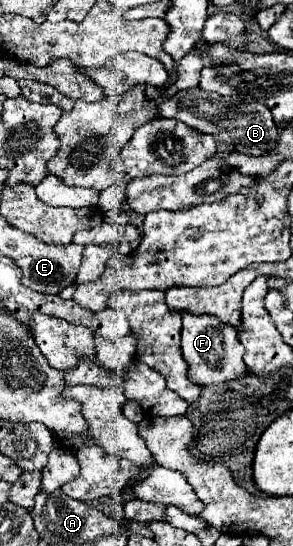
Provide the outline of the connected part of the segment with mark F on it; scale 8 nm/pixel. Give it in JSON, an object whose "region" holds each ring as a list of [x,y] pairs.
{"region":[[[182,314],[182,356],[188,364],[190,382],[202,388],[246,376],[246,364],[242,360],[244,350],[236,330],[232,326],[222,326],[216,318],[194,318],[192,314]]]}

